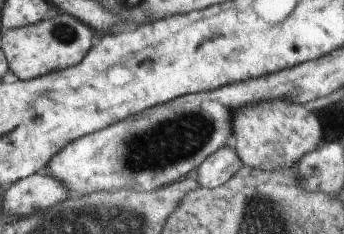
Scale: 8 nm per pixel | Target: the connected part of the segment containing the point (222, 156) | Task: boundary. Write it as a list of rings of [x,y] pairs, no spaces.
[[[227,146],[209,156],[209,160],[197,170],[199,188],[221,188],[223,184],[229,184],[229,180],[233,180],[243,166],[245,162],[237,150]]]

